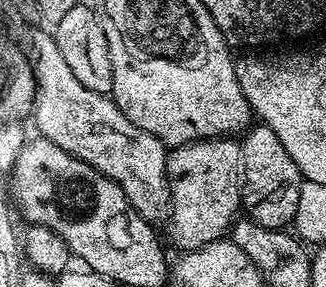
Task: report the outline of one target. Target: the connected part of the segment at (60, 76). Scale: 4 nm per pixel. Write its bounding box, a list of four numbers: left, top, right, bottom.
[31,38,171,220]

